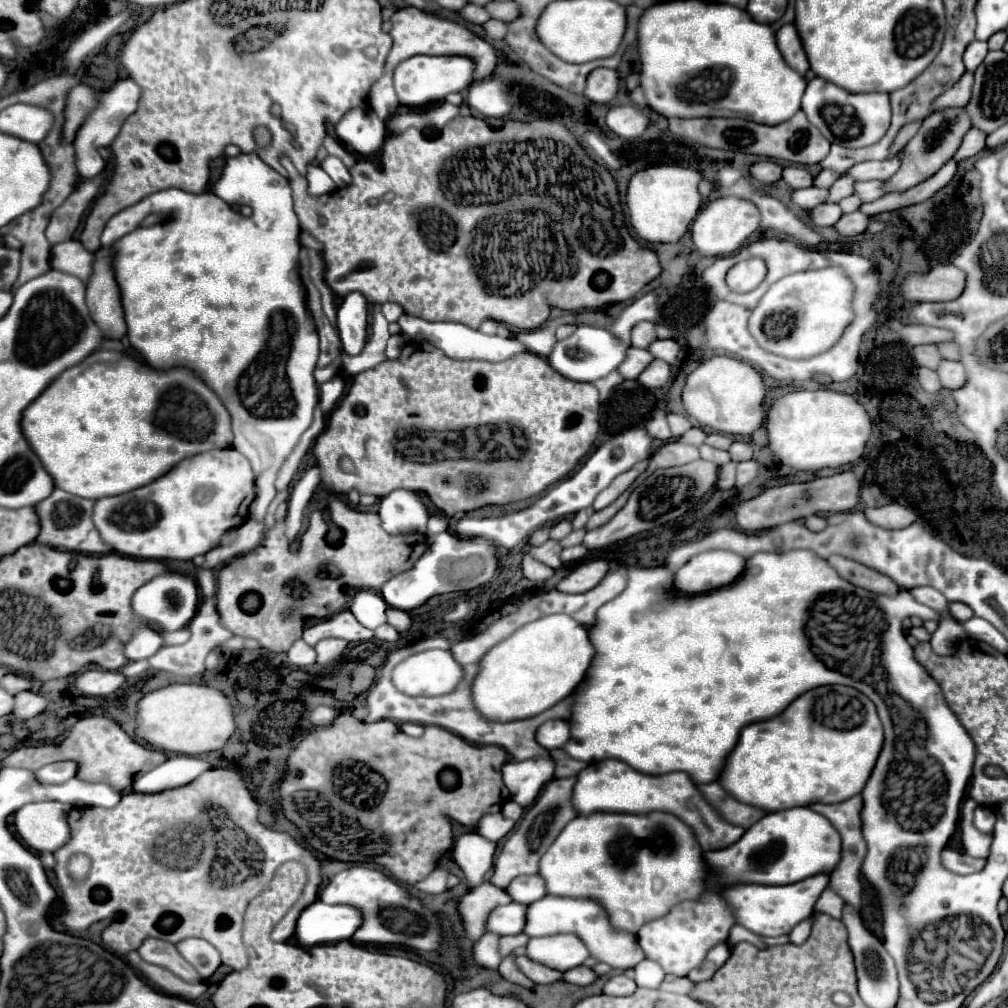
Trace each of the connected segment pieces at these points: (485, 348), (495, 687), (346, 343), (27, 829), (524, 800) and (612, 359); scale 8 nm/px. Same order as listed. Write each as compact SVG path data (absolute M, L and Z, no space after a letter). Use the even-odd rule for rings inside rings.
M403 314L399 318L399 326L401 332L405 332L413 342L431 342L433 346L441 348L449 358L459 358L459 360L491 360L491 362L501 362L507 360L511 354L519 354L519 352L527 352L527 348L515 340L515 338L501 338L501 336L487 336L481 334L479 330L473 330L465 324L457 324L457 322L427 322L423 318L417 316L409 316Z
M567 614L535 620L483 654L483 662L479 662L479 672L471 684L475 710L483 718L495 718L495 722L513 722L541 714L575 690L591 658L593 646L583 624Z
M351 292L337 312L337 326L343 342L343 350L359 354L367 342L368 303L363 294Z
M61 802L27 804L15 814L15 830L29 848L37 852L55 852L69 840L69 808L69 804Z
M547 756L547 758L529 758L527 764L507 762L501 768L501 772L503 772L505 786L511 792L511 798L523 808L527 808L533 804L543 784L553 778L555 760Z
M579 326L579 330L575 330L575 334L571 334L565 340L559 340L553 346L551 354L547 356L547 362L551 364L551 368L555 372L559 372L565 378L571 378L575 382L593 382L593 380L609 374L611 370L617 370L617 366L625 360L627 348L629 348L629 344L623 344L621 340L617 340L603 328Z

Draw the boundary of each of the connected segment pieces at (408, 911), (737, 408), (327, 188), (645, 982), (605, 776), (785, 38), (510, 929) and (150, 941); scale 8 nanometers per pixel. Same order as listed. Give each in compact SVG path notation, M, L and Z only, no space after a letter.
M351 864L347 870L335 874L319 894L319 900L327 902L327 904L347 904L347 906L355 906L357 910L363 910L363 926L359 926L359 930L355 930L351 940L357 944L403 944L403 946L425 950L425 952L437 950L439 940L441 940L437 916L433 912L429 912L425 906L421 906L421 902L417 898L409 896L393 878L385 876L377 868L365 868L365 866L367 864Z
M711 356L701 362L685 380L681 402L685 412L703 428L719 434L745 436L763 422L765 388L761 376L745 362L727 356Z
M317 164L307 166L307 176L305 176L305 178L307 178L307 182L309 182L309 192L315 194L315 196L335 190L333 180L323 172L323 168L317 168Z
M641 960L635 968L635 982L639 988L659 988L665 978L663 968L653 960Z
M603 760L603 762L595 762L583 768L577 774L571 804L575 806L575 812L579 816L587 816L595 812L621 812L621 814L669 812L669 814L675 814L679 820L683 820L693 830L701 850L705 852L727 848L733 842L737 842L741 834L745 832L743 828L725 822L719 814L717 814L717 824L715 824L715 810L707 806L707 802L697 792L695 784L691 784L691 778L687 778L687 774L679 774L679 772L663 774L663 776L639 774L637 770L631 770L631 766L619 760Z
M785 24L777 30L777 48L783 56L783 60L795 70L799 72L801 76L809 70L809 62L807 62L807 56L803 52L803 46L801 46L801 40L799 40L799 34L795 30L795 24Z
M505 904L505 906L497 906L487 920L485 932L493 932L499 936L513 936L513 934L521 934L523 926L525 926L525 910L527 906L523 904Z
M147 938L141 946L139 946L139 956L149 962L149 964L157 964L163 966L167 970L171 970L173 974L177 974L179 978L183 978L185 982L201 982L203 978L199 978L199 974L195 972L195 968L185 962L179 952L175 950L175 946L171 942L165 940L157 940L157 938Z

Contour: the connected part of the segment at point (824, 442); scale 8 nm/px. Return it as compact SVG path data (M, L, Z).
M795 390L773 402L765 416L769 450L793 470L839 468L855 462L871 434L871 420L853 396L833 390Z

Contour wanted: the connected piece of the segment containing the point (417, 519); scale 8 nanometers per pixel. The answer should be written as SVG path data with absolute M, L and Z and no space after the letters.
M395 490L381 500L379 516L389 534L425 534L429 512L415 492Z

